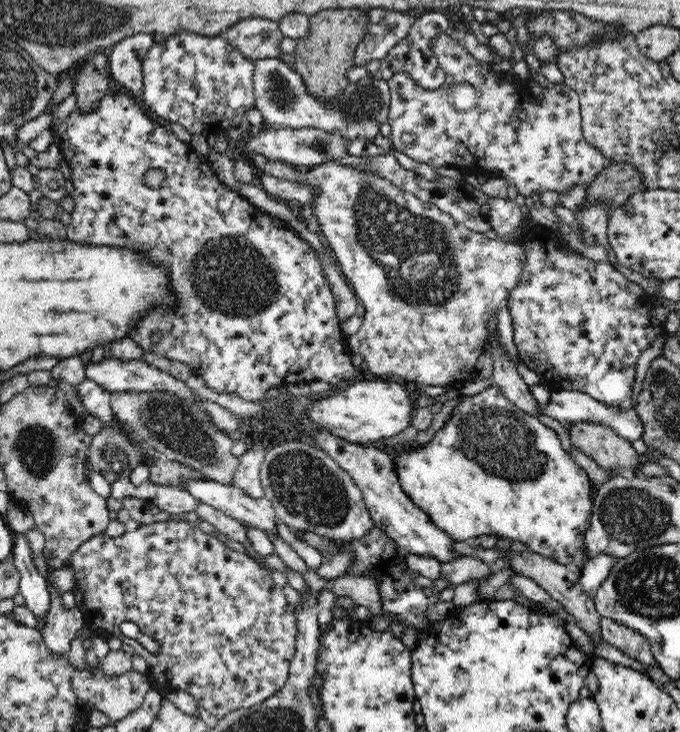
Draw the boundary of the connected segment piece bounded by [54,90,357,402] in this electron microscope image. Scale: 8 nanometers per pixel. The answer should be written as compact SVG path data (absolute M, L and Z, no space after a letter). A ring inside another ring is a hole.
M109 90L99 101L96 109L82 113L80 109L76 108L66 118L66 121L55 130L54 137L65 163L70 165L70 169L72 169L71 181L74 187L72 196L75 207L71 214L72 222L65 226L67 239L92 246L115 246L116 248L119 246L120 248L131 248L131 250L135 248L145 256L146 260L165 268L169 274L170 288L176 294L177 313L154 307L142 317L142 322L134 330L133 341L144 351L153 351L159 356L188 365L192 368L193 374L202 376L207 386L216 392L225 392L226 394L234 392L244 400L252 402L259 402L264 398L264 393L267 390L278 386L285 388L288 384L300 384L300 382L309 384L315 380L324 380L333 386L344 380L357 378L356 369L351 362L352 351L348 347L348 338L340 328L334 295L323 275L321 262L315 253L316 250L307 241L303 241L288 223L277 217L269 216L229 186L222 184L211 168L208 158L200 159L197 157L190 144L178 140L172 127L167 127L159 120L154 120L148 113L142 112L142 108L131 97ZM150 168L160 168L165 174L164 182L156 189L148 187L144 183L144 173ZM155 330L160 330L161 339L157 344L152 345L150 335Z

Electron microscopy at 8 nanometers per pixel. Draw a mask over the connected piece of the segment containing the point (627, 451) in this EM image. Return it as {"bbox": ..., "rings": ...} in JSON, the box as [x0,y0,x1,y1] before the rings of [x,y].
{"bbox":[569,422,640,476],"rings":[[[595,422],[573,423],[569,428],[569,436],[571,444],[595,460],[600,468],[607,471],[607,474],[614,471],[615,475],[620,476],[619,470],[631,469],[637,472],[640,467],[638,460],[640,454],[630,442],[618,435],[612,427]]]}

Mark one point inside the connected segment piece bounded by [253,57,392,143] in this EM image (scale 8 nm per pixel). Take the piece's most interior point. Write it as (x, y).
(280, 93)

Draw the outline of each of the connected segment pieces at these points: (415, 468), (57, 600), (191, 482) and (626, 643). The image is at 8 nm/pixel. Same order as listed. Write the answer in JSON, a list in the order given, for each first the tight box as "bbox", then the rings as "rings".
[{"bbox":[388,385,594,571],"rings":[[[490,385],[478,394],[464,396],[461,402],[453,408],[450,418],[446,420],[443,427],[436,432],[428,443],[420,446],[399,447],[388,451],[388,453],[393,458],[402,490],[409,495],[418,508],[422,509],[433,520],[438,528],[448,533],[455,541],[464,541],[471,536],[476,538],[482,535],[498,535],[498,538],[511,538],[513,541],[518,540],[527,544],[530,552],[538,553],[576,571],[583,569],[590,560],[585,554],[585,532],[589,527],[588,518],[591,517],[593,511],[594,497],[590,495],[593,484],[590,482],[588,474],[570,457],[570,453],[562,449],[558,431],[553,424],[540,421],[538,417],[530,416],[520,410],[502,394],[498,387]]]},{"bbox":[41,547,85,655],"rings":[[[44,547],[43,554],[48,562],[48,574],[46,574],[45,579],[48,580],[47,590],[50,592],[52,604],[50,604],[51,609],[46,615],[46,626],[41,634],[50,652],[56,655],[68,655],[72,640],[85,626],[84,616],[78,609],[66,609],[62,606],[60,593],[52,584],[53,573],[60,565],[53,558],[50,549]]]},{"bbox":[179,479,277,535],"rings":[[[184,479],[179,486],[196,500],[216,510],[222,510],[230,518],[252,525],[264,532],[277,535],[277,516],[271,500],[265,496],[252,498],[235,485],[226,485],[207,479]]]},{"bbox":[602,616,657,666],"rings":[[[602,616],[602,637],[626,656],[650,666],[657,665],[649,642],[640,632]]]}]

